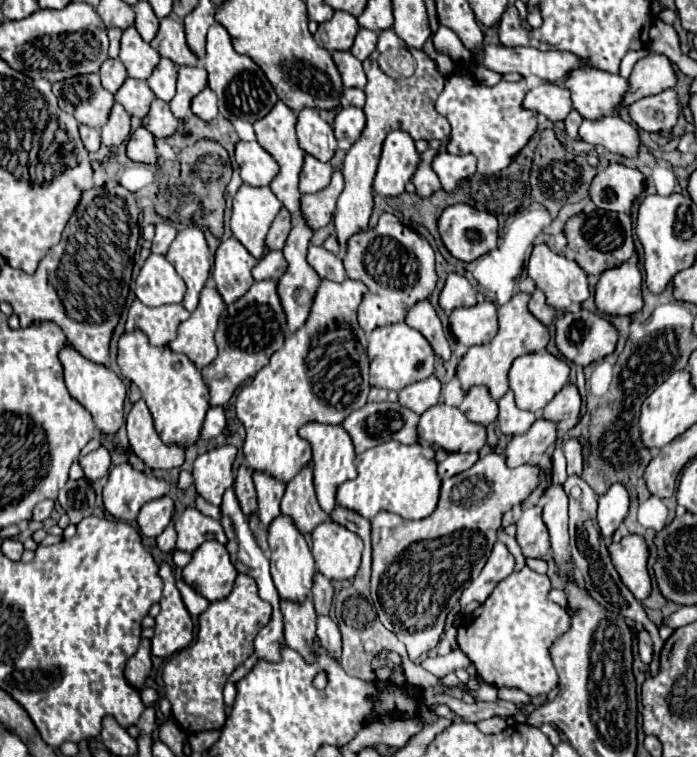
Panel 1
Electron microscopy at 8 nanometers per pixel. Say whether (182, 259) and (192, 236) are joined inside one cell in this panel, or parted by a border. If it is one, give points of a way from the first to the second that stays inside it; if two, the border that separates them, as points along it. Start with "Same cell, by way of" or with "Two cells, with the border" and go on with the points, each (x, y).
Same cell, by way of (188, 247)

